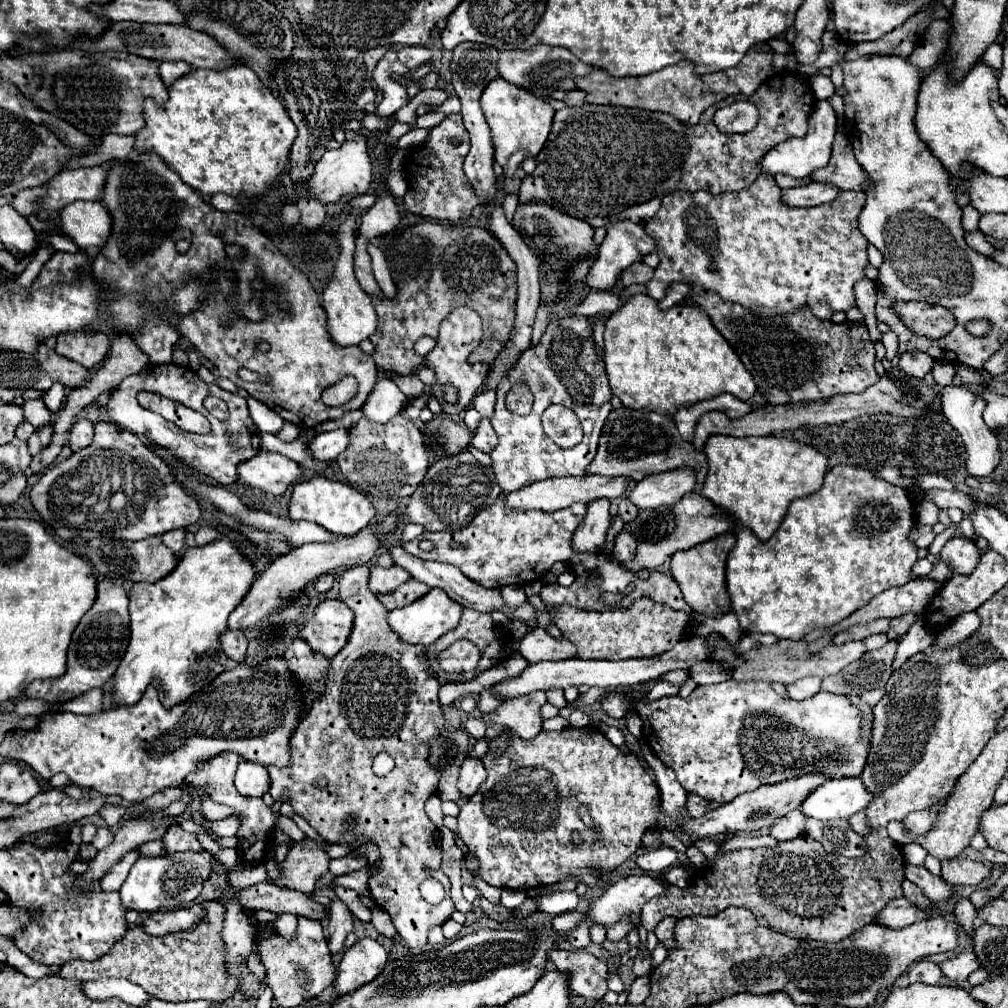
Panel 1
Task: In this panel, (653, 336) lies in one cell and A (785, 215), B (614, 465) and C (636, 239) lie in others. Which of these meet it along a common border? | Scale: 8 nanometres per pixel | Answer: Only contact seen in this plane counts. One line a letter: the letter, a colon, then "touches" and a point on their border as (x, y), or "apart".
A: touches (653, 298)
B: touches (661, 412)
C: apart

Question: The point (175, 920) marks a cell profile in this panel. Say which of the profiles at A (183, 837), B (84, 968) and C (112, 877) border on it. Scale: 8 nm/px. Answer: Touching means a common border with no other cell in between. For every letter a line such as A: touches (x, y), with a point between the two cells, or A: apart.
A: apart
B: touches (173, 932)
C: apart

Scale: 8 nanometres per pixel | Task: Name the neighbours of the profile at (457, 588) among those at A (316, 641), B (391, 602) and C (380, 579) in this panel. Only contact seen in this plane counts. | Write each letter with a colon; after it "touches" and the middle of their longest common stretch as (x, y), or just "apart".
A: apart
B: touches (421, 582)
C: touches (403, 568)

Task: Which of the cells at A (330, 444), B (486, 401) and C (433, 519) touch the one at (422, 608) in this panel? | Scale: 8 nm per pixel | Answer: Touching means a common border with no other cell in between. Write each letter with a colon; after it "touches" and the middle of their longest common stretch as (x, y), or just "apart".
A: apart
B: apart
C: apart

